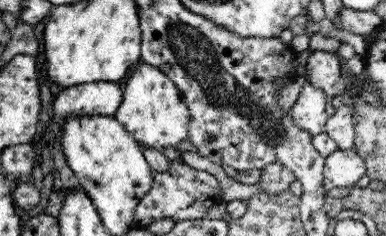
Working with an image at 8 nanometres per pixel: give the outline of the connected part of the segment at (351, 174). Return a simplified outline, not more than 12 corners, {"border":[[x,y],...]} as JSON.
{"border":[[352,149],[325,157],[323,174],[334,188],[357,186],[367,173]]}

